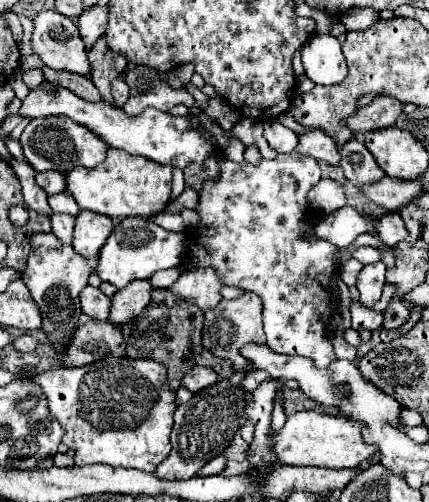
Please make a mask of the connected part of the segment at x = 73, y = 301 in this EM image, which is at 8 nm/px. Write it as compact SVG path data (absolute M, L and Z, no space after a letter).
M34 233L30 245L32 249L28 255L28 267L22 273L22 281L40 307L42 329L50 335L52 347L60 349L60 345L64 345L64 341L72 337L78 325L78 315L82 315L78 295L88 285L92 261L82 259L72 247L60 243L60 239L54 233Z

